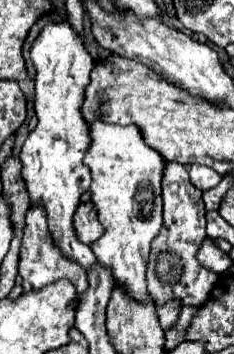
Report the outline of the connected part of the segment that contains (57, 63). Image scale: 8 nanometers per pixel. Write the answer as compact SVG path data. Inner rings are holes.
M68 20L46 24L30 46L30 58L36 68L34 112L38 116L38 126L28 134L20 150L22 178L30 194L30 204L42 204L46 210L54 244L62 254L66 254L66 258L78 262L84 270L90 270L98 260L90 246L78 240L72 218L80 204L80 196L88 192L92 182L88 168L84 168L84 152L88 152L88 144L92 140L88 138L88 124L84 124L80 106L84 100L84 88L90 82L94 58Z

